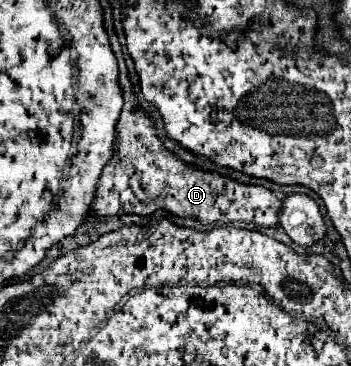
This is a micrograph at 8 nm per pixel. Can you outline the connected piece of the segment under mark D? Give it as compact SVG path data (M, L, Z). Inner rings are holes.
M106 30L108 38L110 38L110 46L112 52L118 60L118 68L120 68L120 88L122 88L122 96L124 96L124 108L120 112L118 118L118 126L116 126L116 140L114 140L114 156L112 160L104 166L102 176L98 180L98 188L96 188L96 202L92 202L92 216L96 218L108 218L108 216L124 216L124 214L138 214L138 216L150 216L152 212L156 212L158 208L168 210L170 214L178 216L178 218L194 218L202 224L214 224L214 222L254 222L256 226L264 226L264 228L276 228L278 222L278 212L280 212L280 204L282 200L274 196L274 192L270 192L268 188L262 186L246 186L246 184L238 184L230 178L224 178L220 174L214 172L196 172L194 168L190 168L188 164L184 164L182 160L178 160L172 152L168 152L162 142L156 136L156 128L154 122L148 118L148 114L144 110L140 110L138 100L134 96L130 78L128 78L128 70L124 64L124 56L120 50L120 42L116 38L114 30ZM140 168L158 168L158 176L164 178L164 192L162 196L154 198L154 184L146 184L144 182L144 190L148 192L148 196L152 200L140 202L136 198L136 194L132 192L128 180L132 178L132 174L136 174Z

